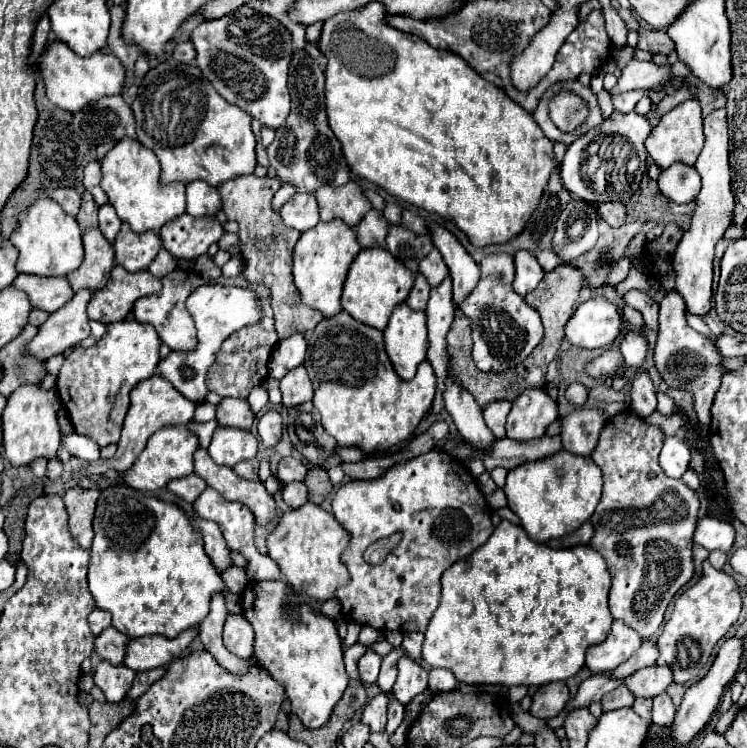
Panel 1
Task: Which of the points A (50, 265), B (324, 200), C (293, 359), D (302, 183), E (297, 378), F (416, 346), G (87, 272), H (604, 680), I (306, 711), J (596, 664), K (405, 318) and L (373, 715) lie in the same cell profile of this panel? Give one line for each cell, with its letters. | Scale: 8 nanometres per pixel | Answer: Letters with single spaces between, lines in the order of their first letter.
A
B
C
D
E
F K
G
H
I
J
L

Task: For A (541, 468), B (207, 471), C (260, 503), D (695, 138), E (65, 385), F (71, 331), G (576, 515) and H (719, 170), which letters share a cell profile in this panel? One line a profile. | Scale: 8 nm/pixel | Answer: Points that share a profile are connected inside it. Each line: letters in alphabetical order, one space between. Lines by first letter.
A G
B C
D
E
F
H

